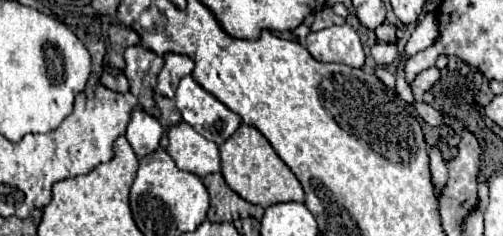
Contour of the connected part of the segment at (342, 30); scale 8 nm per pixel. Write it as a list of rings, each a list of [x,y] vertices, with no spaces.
[[[332,25],[306,37],[310,55],[324,63],[344,63],[350,67],[364,65],[364,49],[358,33],[348,25]]]

